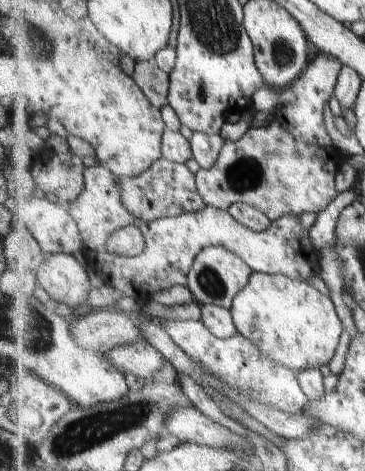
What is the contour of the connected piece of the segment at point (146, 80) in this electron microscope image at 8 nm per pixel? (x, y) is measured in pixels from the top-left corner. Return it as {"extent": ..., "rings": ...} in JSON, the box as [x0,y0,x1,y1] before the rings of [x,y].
{"extent":[132,60,170,109],"rings":[[[154,60],[136,63],[132,77],[151,100],[153,106],[162,109],[169,103],[170,74],[167,74]]]}

